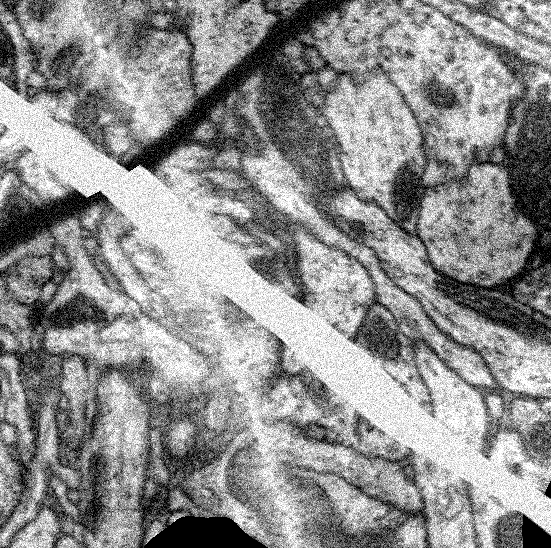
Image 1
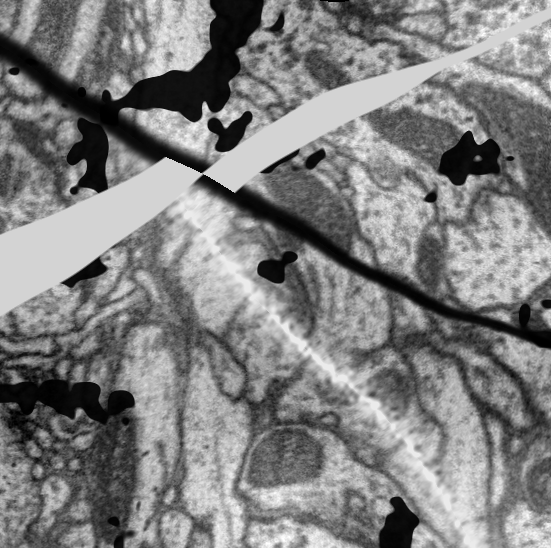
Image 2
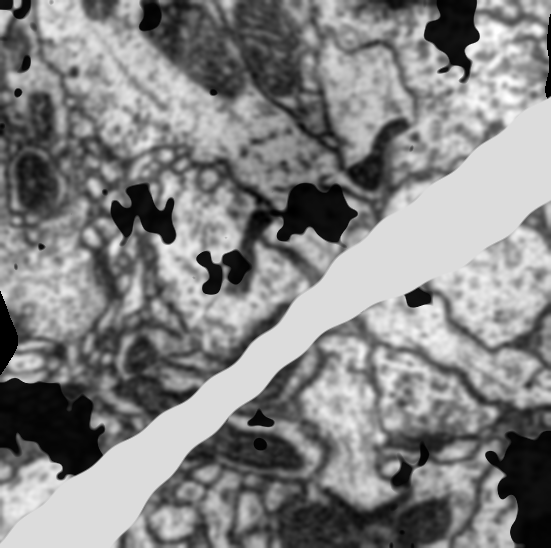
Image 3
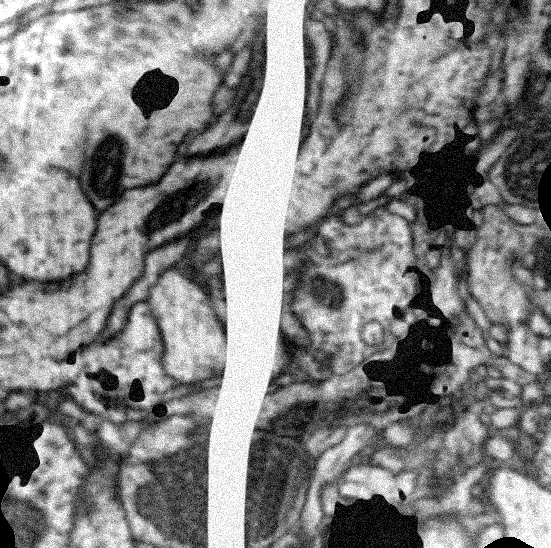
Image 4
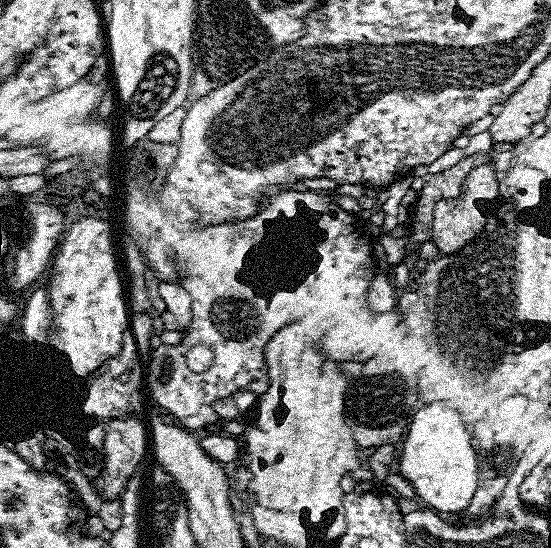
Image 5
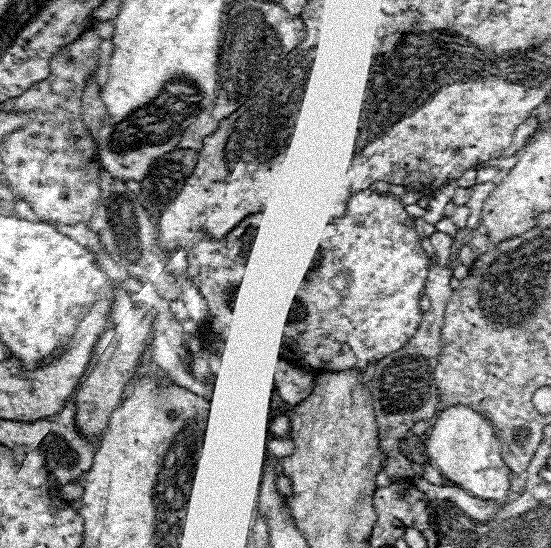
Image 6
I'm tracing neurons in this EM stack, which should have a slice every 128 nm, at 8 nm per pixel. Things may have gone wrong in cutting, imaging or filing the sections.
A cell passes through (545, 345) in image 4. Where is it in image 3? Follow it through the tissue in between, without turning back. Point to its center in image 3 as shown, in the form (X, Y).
(25, 362)

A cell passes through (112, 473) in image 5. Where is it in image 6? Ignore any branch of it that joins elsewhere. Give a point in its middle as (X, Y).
(100, 393)

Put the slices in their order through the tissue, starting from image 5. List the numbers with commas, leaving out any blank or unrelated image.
5, 6, 3, 4, 1, 2

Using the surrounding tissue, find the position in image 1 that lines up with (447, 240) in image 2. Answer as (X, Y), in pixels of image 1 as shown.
(426, 198)

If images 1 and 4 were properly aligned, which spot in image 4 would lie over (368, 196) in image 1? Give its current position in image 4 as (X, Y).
(143, 187)

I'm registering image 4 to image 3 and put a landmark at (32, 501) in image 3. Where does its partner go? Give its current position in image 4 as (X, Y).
(512, 507)

